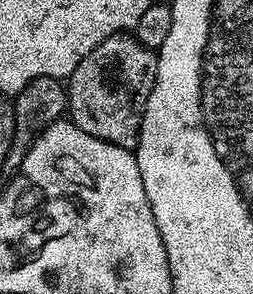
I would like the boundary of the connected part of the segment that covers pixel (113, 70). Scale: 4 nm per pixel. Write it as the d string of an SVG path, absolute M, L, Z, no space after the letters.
M126 33L106 38L71 74L67 87L70 121L89 136L97 136L109 144L134 151L139 142L139 129L149 96L157 76L156 51L145 48Z

